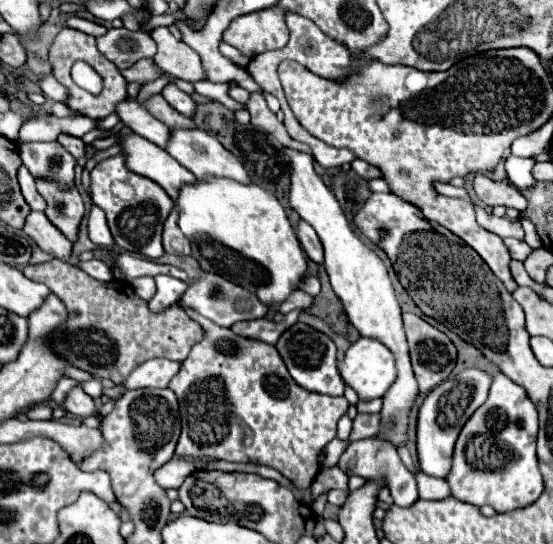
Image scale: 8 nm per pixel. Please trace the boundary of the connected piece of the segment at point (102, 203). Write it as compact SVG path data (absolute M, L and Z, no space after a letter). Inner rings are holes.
M123 154L107 158L91 170L89 194L93 204L99 206L107 216L115 246L133 254L147 256L151 260L157 260L165 254L161 246L161 230L165 216L169 216L169 212L173 210L173 200L167 196L165 190L159 188L159 184L153 184L153 180L145 180L137 174L131 174L125 168Z

